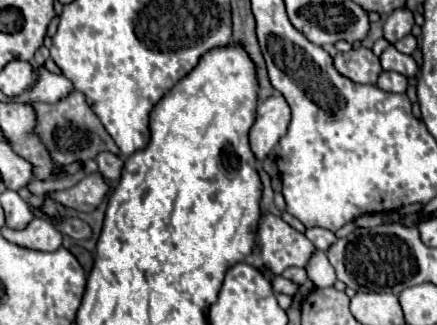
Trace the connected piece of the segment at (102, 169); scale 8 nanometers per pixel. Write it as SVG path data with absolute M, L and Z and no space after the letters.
M98 153L96 163L98 163L98 173L104 179L110 179L110 181L120 179L120 171L122 171L122 159L120 157L116 157L112 153Z

